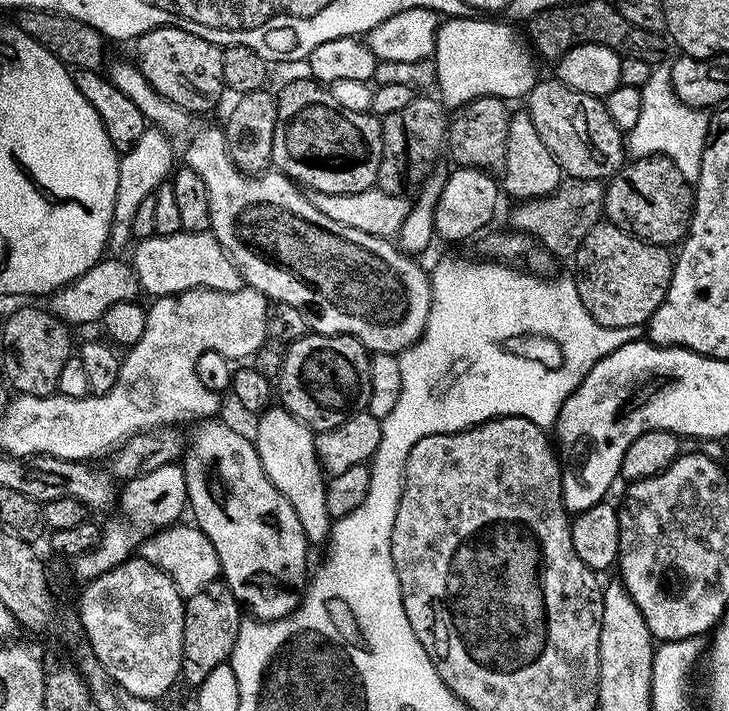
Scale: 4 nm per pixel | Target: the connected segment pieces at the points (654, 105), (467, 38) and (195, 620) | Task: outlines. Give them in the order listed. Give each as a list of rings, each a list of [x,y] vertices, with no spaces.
[[[664,62],[651,69],[649,78],[639,90],[642,114],[638,114],[638,122],[634,122],[634,126],[627,129],[627,155],[632,158],[664,155],[673,160],[684,178],[694,182],[700,173],[702,150],[708,137],[709,113],[699,108],[691,108],[677,98],[672,89],[672,69]]]
[[[449,17],[441,23],[436,32],[432,59],[436,66],[438,98],[445,109],[458,110],[476,97],[494,96],[506,102],[527,97],[538,81],[533,53],[525,39],[510,27],[509,23],[485,17]]]
[[[223,582],[202,586],[198,594],[185,599],[182,662],[180,663],[183,683],[186,682],[191,686],[200,685],[213,673],[216,666],[222,666],[231,661],[241,619],[242,606],[236,601],[228,585]]]

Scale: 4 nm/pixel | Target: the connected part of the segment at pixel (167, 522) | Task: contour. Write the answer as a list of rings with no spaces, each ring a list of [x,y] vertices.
[[[161,462],[157,464],[154,470],[142,473],[123,485],[118,494],[118,509],[120,508],[120,516],[116,516],[107,525],[103,525],[99,551],[104,552],[128,552],[124,554],[132,554],[139,549],[140,545],[148,539],[149,536],[155,536],[164,528],[171,528],[173,524],[181,519],[180,516],[185,515],[188,508],[188,495],[186,494],[186,478],[184,477],[184,469],[176,462]]]

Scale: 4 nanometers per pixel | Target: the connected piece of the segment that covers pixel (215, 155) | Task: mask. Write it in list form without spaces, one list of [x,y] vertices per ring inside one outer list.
[[[223,127],[204,128],[188,144],[188,149],[184,152],[183,163],[202,182],[206,185],[206,195],[210,198],[210,222],[212,223],[210,231],[218,238],[220,245],[226,250],[226,254],[234,262],[234,266],[240,272],[240,279],[247,287],[260,291],[262,295],[267,296],[269,301],[277,305],[288,304],[294,310],[298,310],[304,316],[309,329],[313,333],[322,336],[353,336],[364,343],[369,353],[373,352],[391,352],[399,354],[411,348],[418,342],[418,338],[424,333],[426,318],[430,314],[430,302],[432,301],[432,281],[427,271],[423,272],[415,264],[411,255],[405,254],[391,239],[375,236],[374,234],[362,234],[362,230],[351,229],[349,226],[339,225],[331,218],[326,218],[325,214],[316,210],[311,205],[309,197],[298,191],[297,185],[289,180],[287,176],[275,170],[267,170],[259,175],[248,175],[240,172],[231,160],[227,152],[227,140],[224,137]]]

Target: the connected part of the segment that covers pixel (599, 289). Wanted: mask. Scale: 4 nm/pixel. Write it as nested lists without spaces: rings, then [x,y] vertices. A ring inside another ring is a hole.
[[[601,222],[582,238],[574,263],[576,289],[594,322],[607,328],[640,328],[647,325],[668,293],[674,256],[667,247],[648,244],[616,225]]]

